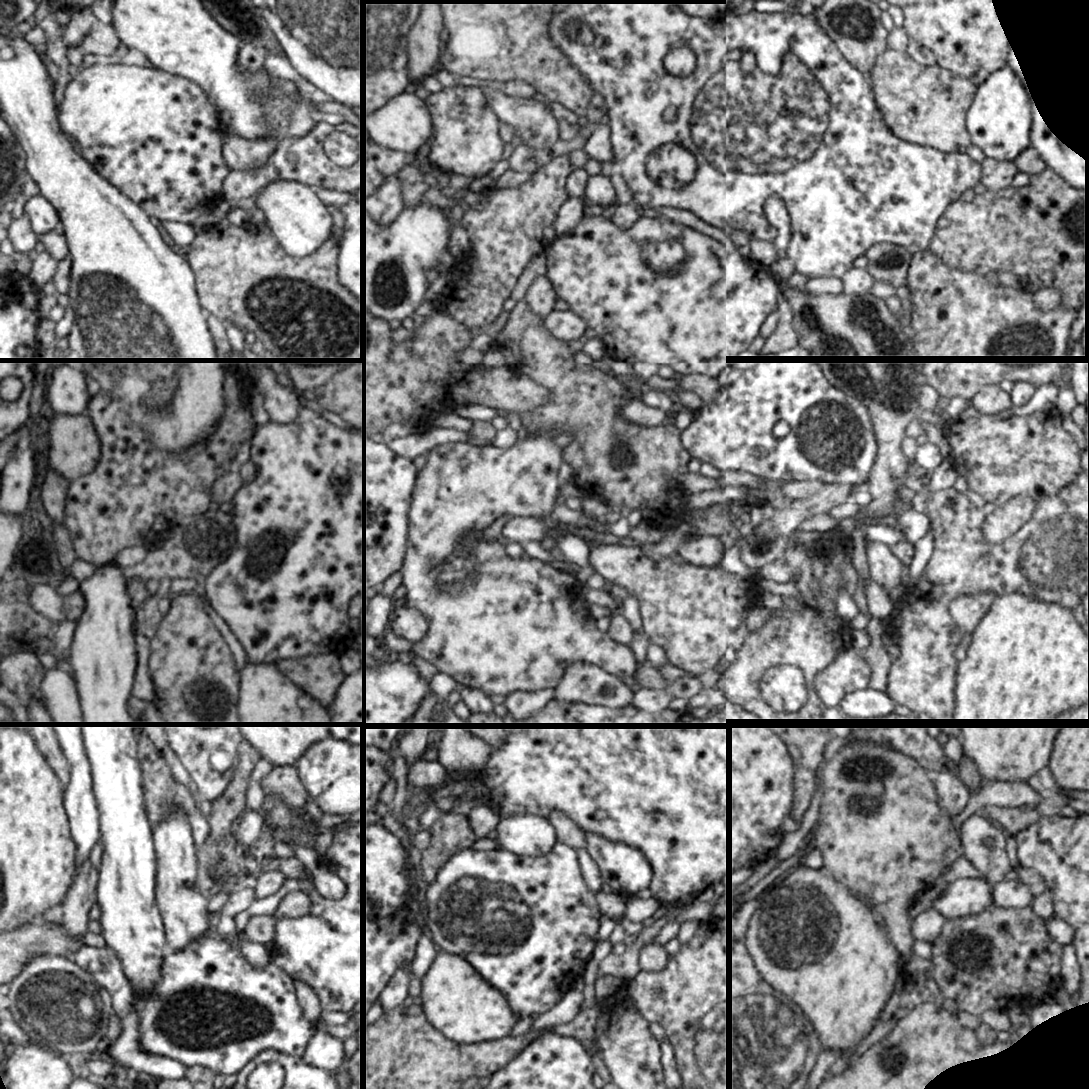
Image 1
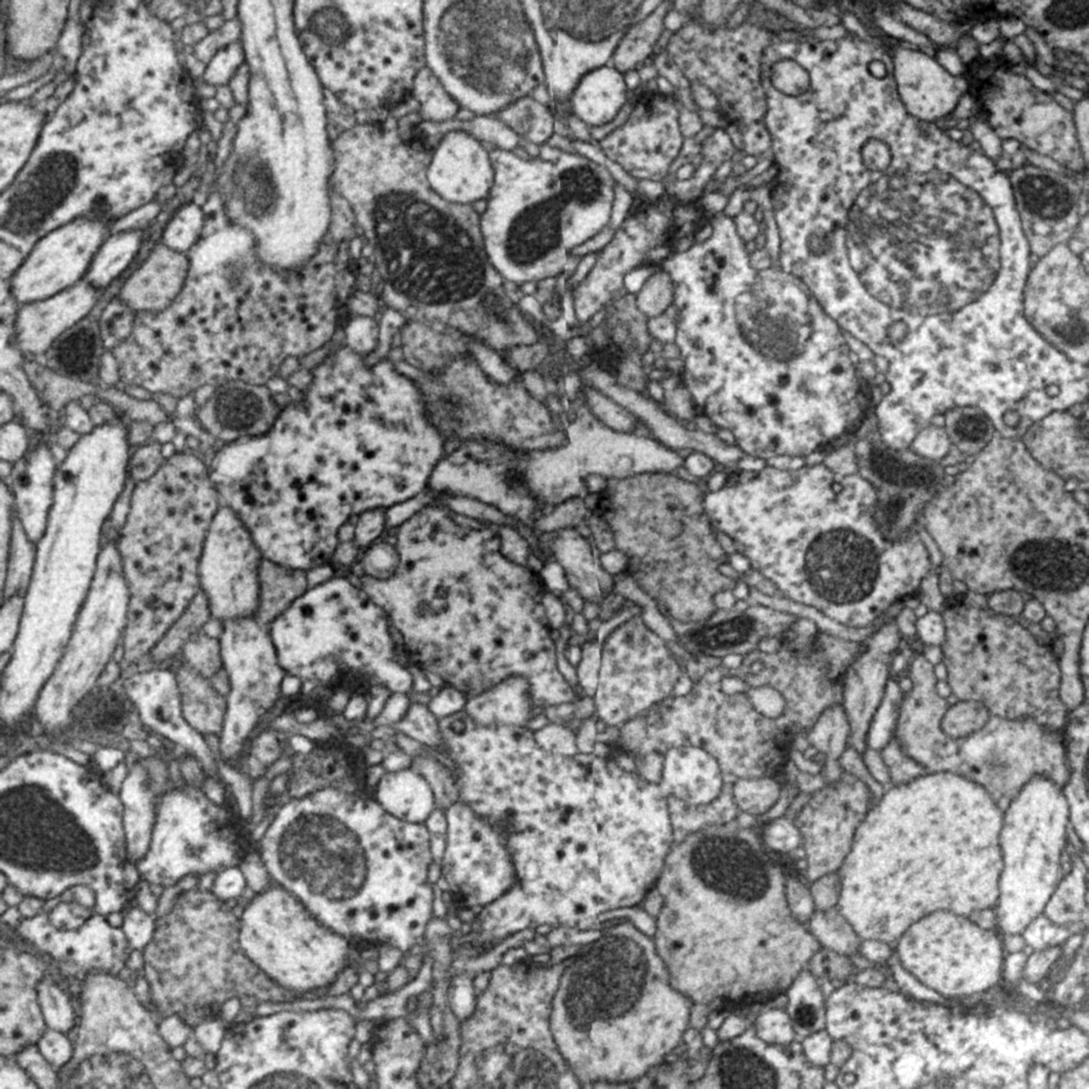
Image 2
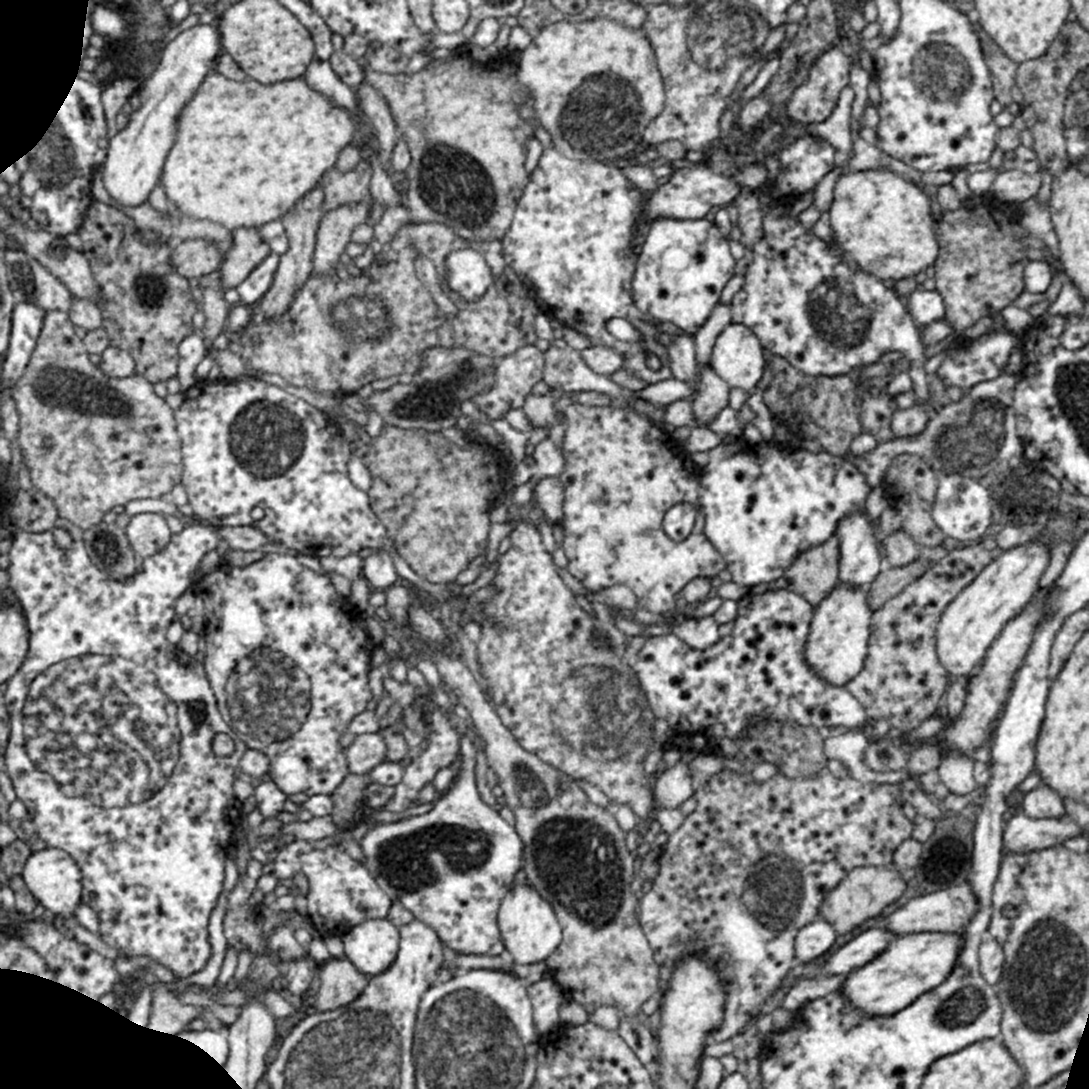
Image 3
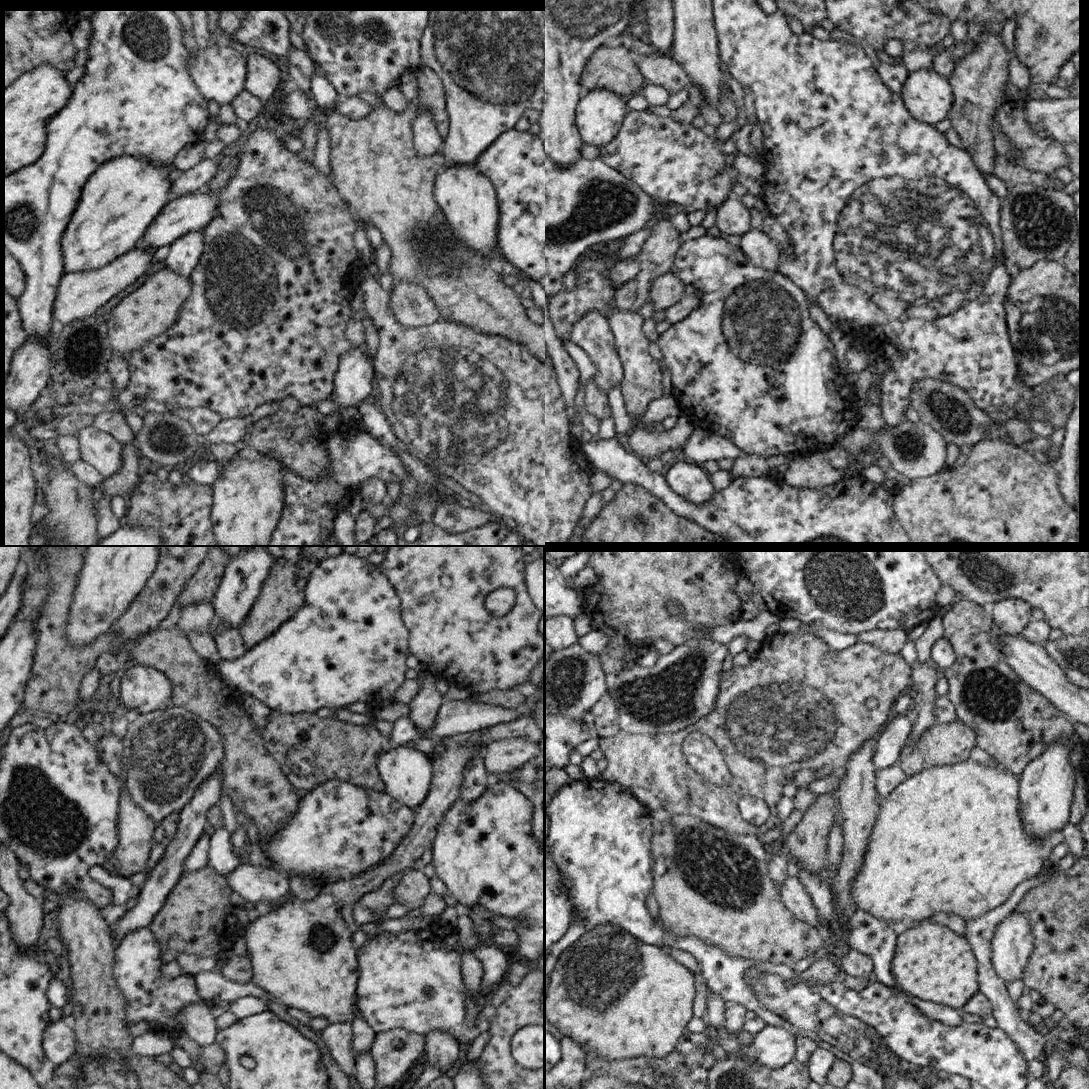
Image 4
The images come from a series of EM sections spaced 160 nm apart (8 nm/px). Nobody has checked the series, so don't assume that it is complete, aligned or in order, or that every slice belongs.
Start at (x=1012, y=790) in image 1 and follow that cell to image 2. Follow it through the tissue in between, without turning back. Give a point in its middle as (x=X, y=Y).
(x=835, y=934)

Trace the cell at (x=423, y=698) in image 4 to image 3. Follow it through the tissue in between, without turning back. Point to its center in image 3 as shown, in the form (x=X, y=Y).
(x=713, y=394)

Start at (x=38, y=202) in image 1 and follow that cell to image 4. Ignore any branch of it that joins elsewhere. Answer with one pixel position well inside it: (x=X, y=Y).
(x=220, y=71)

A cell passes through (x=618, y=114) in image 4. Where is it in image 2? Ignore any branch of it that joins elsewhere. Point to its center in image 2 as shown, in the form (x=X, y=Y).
(x=599, y=98)

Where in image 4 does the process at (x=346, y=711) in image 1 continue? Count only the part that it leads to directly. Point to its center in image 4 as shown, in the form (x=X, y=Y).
(x=348, y=645)

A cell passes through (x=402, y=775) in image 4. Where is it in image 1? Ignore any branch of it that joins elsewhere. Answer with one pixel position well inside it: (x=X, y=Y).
(x=528, y=835)

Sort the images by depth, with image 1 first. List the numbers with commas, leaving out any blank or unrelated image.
1, 2, 3, 4

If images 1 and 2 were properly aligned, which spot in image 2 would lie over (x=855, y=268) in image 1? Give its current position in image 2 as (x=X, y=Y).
(x=944, y=426)

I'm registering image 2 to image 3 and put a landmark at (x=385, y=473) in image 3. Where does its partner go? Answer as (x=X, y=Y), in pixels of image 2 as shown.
(x=717, y=563)

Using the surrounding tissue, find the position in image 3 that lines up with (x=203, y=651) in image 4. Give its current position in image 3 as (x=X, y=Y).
(x=899, y=531)

